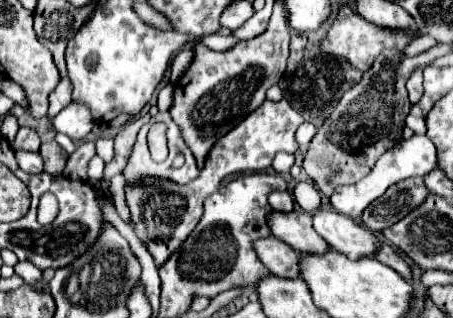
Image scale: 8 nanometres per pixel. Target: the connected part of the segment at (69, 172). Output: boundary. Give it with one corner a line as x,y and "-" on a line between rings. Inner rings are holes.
90,140
82,142
82,146
78,146
76,152
68,158
64,174
68,178
72,178
72,180
88,180
88,176
86,176
86,164
88,164
88,160
92,156
96,156
94,142
90,142

